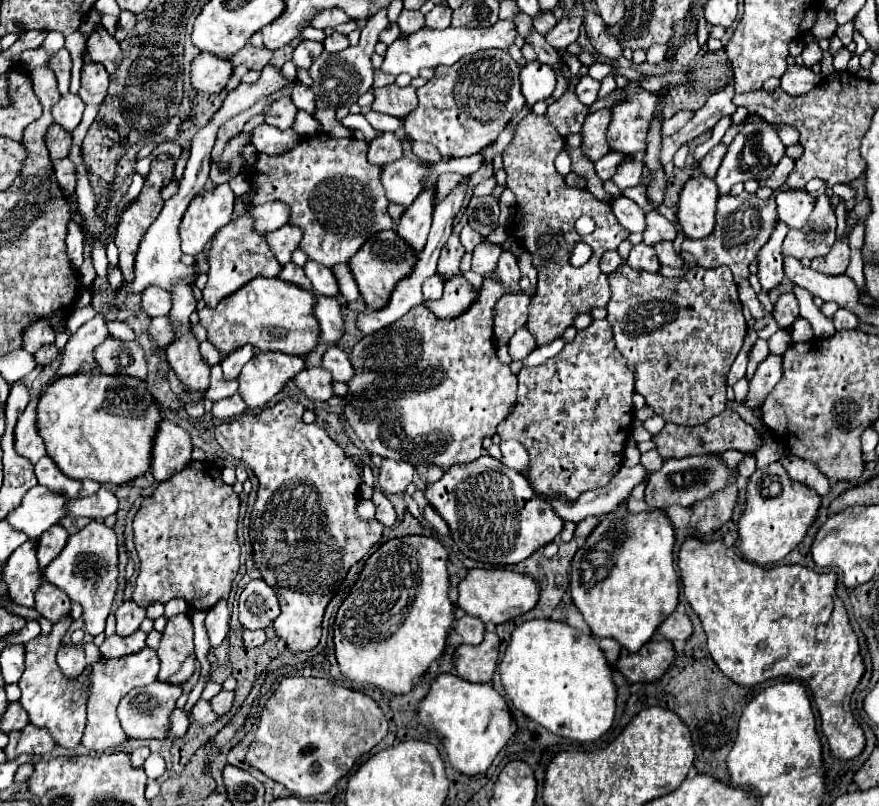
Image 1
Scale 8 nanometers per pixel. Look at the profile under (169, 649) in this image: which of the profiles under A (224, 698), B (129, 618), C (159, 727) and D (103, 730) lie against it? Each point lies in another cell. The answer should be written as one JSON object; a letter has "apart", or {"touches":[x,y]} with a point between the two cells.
{"A":"apart","B":"apart","C":{"touches":[168,682]},"D":{"touches":[159,663]}}

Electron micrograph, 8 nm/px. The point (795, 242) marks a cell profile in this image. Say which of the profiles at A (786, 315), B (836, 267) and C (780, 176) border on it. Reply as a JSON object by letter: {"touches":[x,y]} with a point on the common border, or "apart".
{"A":"apart","B":{"touches":[826,254]},"C":"apart"}

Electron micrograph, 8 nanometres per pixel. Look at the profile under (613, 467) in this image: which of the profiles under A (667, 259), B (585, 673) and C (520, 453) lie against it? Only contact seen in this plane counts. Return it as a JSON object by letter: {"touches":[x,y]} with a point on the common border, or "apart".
{"A":"apart","B":"apart","C":{"touches":[525,448]}}

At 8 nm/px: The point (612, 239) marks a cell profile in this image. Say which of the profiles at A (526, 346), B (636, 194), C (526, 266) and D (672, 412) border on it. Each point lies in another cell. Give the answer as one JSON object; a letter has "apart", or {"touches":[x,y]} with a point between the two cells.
{"A":{"touches":[532,335]},"B":"apart","C":{"touches":[536,270]},"D":{"touches":[610,289]}}

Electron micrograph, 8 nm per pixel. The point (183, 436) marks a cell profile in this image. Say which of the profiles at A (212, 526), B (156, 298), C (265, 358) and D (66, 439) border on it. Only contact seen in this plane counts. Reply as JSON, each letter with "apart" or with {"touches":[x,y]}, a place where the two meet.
{"A":{"touches":[176,473]},"B":"apart","C":"apart","D":{"touches":[152,445]}}

